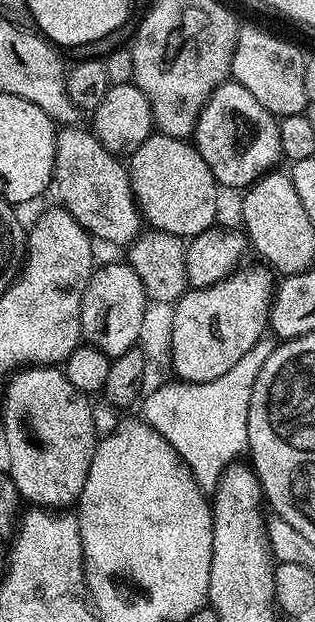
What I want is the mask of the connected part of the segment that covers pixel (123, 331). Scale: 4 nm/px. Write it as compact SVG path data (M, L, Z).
M126 263L100 265L92 272L81 299L81 323L83 324L82 340L86 344L104 353L112 359L125 355L125 351L140 344L139 336L143 333L143 320L147 317L149 298L137 271Z

